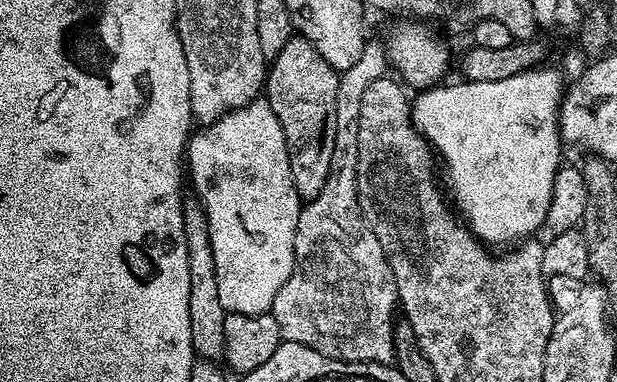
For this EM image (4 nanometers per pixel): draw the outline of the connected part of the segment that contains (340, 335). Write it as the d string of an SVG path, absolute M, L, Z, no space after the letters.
M369 39L362 50L362 58L340 73L338 82L338 110L334 130L334 154L330 157L330 174L322 194L307 201L300 209L298 230L294 234L294 270L286 278L286 286L278 290L272 303L271 316L278 322L284 340L298 342L318 350L318 354L335 360L350 360L354 364L393 363L396 355L392 325L398 316L398 297L394 274L386 254L368 226L360 209L356 171L358 170L358 110L362 110L362 94L370 82L389 71L386 48L383 43Z

